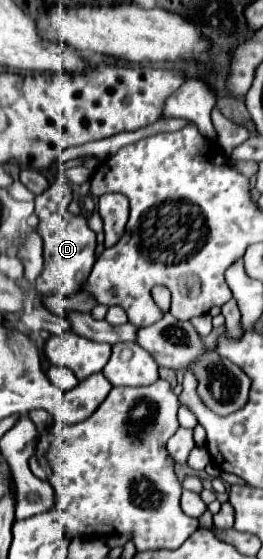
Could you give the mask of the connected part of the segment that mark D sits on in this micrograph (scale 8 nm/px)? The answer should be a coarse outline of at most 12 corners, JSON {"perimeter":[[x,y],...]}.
{"perimeter":[[61,175],[35,197],[37,291],[75,295],[95,263],[87,217]]}

